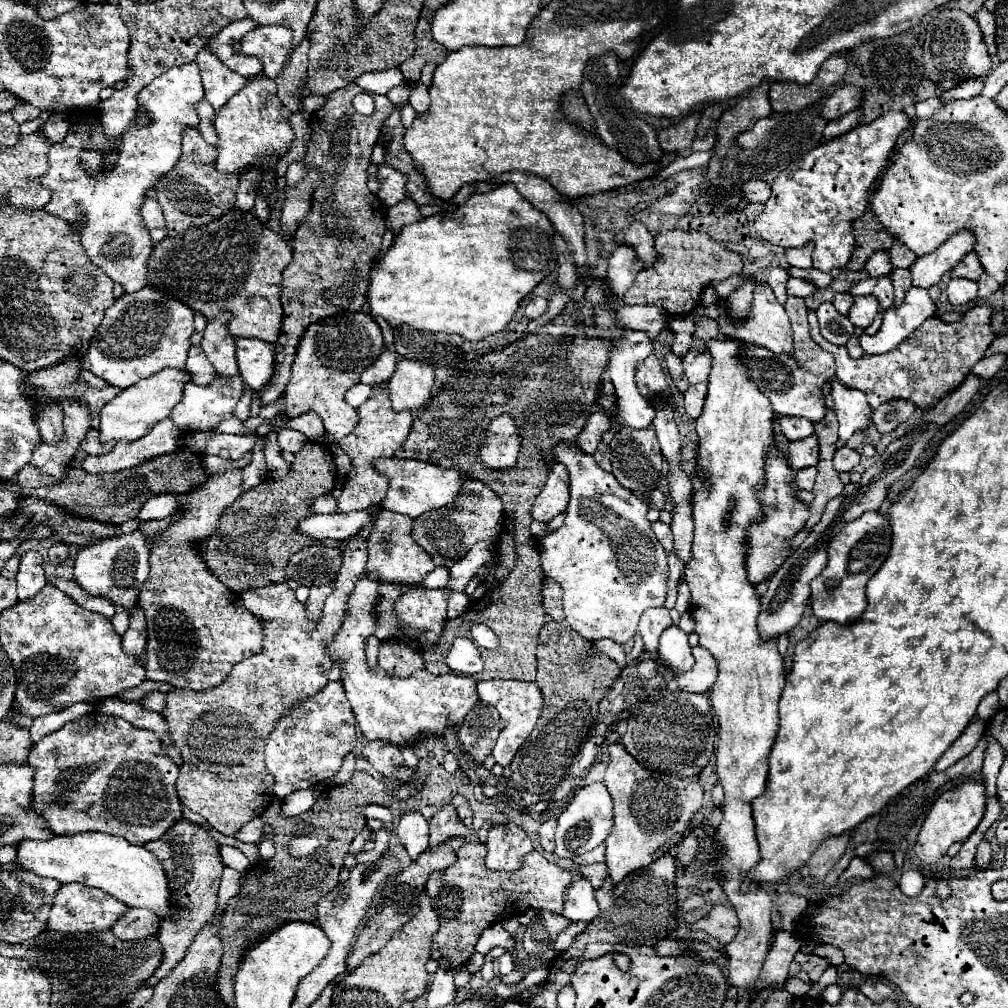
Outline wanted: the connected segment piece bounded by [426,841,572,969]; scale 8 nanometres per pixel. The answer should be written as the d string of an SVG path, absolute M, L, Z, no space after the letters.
M468 841L456 855L458 859L452 867L442 873L432 873L426 883L426 893L440 921L440 929L432 939L432 959L442 967L462 967L474 955L474 945L478 943L482 931L494 923L514 917L514 913L522 915L526 909L548 909L562 913L564 891L572 883L572 873L552 865L540 851L528 853L524 857L524 867L514 873L486 869L484 843Z

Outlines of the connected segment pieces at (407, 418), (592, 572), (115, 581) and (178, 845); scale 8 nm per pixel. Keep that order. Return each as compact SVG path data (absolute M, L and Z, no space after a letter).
M380 389L376 395L372 395L366 403L362 403L356 409L356 413L358 413L356 427L340 443L342 449L352 457L352 473L345 478L342 495L336 499L338 513L350 513L372 505L380 505L380 501L386 496L388 479L374 471L372 461L378 457L392 457L394 451L404 445L412 425L412 413L394 413L386 389Z
M560 443L552 449L552 455L570 471L570 505L564 525L540 541L540 565L548 577L562 585L566 621L576 633L590 641L608 637L626 643L636 633L640 615L648 607L662 607L668 591L668 557L646 519L648 505L624 489L612 473L602 471L594 457L580 451L576 443Z
M138 531L130 535L118 535L86 545L78 551L74 561L74 581L96 597L108 597L118 609L132 611L138 605L138 593L150 571L146 535Z
M182 817L182 821L176 821L176 825L172 825L168 833L164 833L160 839L148 841L144 847L152 851L164 865L174 903L182 907L182 919L178 923L166 919L160 923L158 939L164 947L164 959L160 969L146 981L146 985L156 985L172 971L172 967L176 967L176 963L186 955L188 947L192 945L196 933L212 919L216 911L216 895L224 865L220 857L220 845L212 839L212 835L204 827L192 823L186 817Z

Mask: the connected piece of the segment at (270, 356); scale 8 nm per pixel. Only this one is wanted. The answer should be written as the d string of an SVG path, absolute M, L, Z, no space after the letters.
M240 337L236 341L236 357L238 357L240 375L250 389L260 391L262 385L268 385L268 381L272 379L274 361L276 361L272 343Z

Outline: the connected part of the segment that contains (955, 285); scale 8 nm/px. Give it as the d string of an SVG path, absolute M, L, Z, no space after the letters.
M952 279L948 283L946 293L948 293L948 301L958 307L958 305L970 303L976 297L978 285L976 285L976 281L970 281L970 279Z

